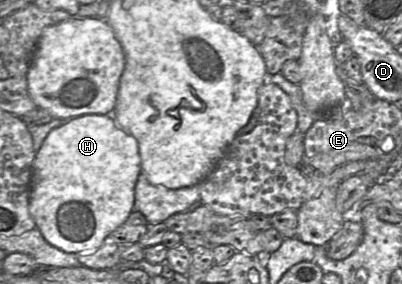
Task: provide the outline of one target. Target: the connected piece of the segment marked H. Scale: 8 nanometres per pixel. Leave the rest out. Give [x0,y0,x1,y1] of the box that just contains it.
[29,114,141,255]

